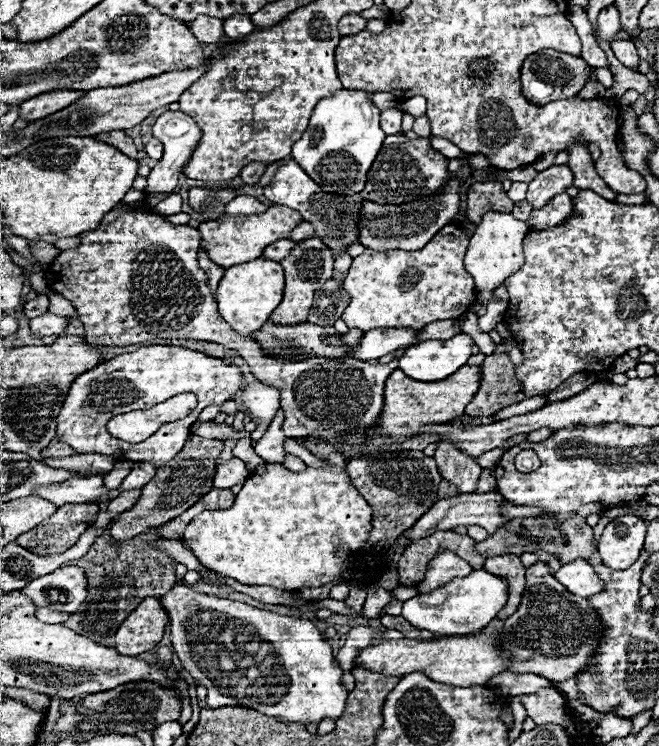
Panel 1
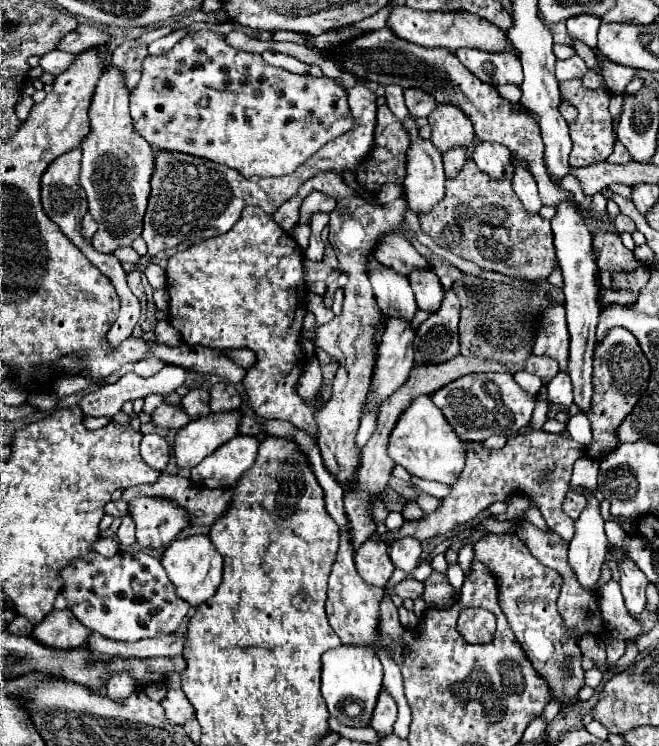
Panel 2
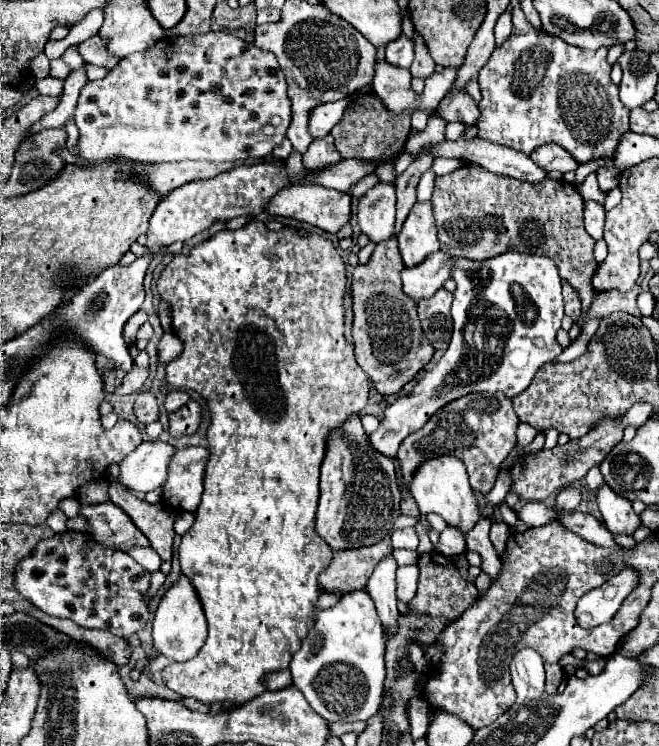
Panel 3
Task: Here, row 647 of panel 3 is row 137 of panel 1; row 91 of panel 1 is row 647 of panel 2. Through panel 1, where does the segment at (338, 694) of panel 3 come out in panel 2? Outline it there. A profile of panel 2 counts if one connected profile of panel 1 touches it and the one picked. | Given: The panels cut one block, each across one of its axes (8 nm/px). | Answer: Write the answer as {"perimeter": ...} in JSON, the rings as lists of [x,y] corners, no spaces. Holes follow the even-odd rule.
{"perimeter":[[[342,644],[336,650],[328,650],[322,656],[322,696],[326,700],[330,716],[346,726],[364,728],[370,724],[378,692],[382,690],[382,664],[370,648]]]}

